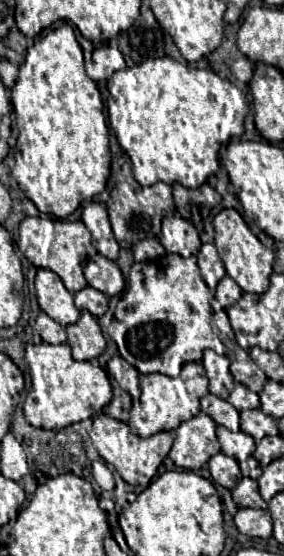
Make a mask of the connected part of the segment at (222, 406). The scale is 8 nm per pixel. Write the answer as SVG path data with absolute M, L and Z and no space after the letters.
M206 394L202 400L202 412L208 414L216 424L226 426L228 430L240 430L238 428L238 410L228 404L226 400L214 396L214 394Z

